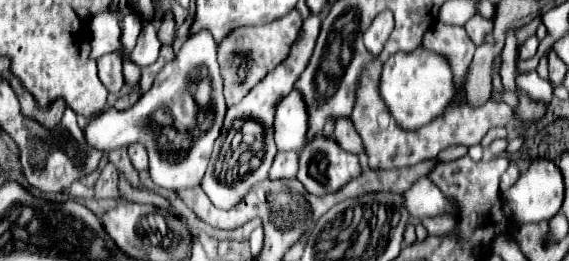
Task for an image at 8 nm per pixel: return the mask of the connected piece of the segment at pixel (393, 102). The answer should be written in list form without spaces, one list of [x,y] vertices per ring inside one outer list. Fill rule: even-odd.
[[[419,47],[405,55],[405,51],[397,51],[383,63],[381,79],[379,79],[379,93],[385,101],[389,113],[395,117],[397,125],[405,131],[415,131],[445,111],[451,97],[455,95],[455,81],[449,61],[435,51],[425,51]]]

